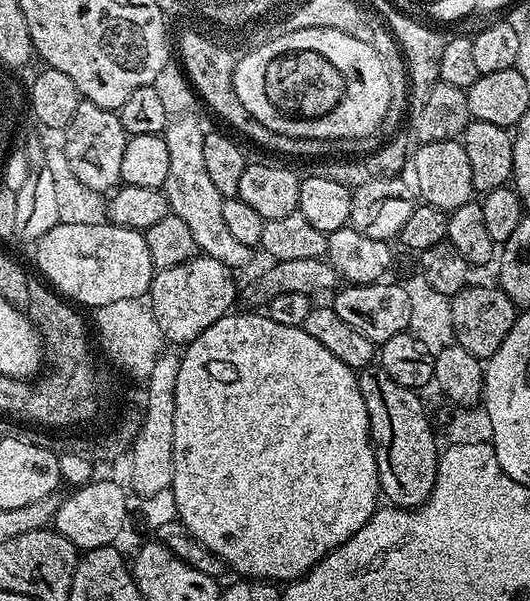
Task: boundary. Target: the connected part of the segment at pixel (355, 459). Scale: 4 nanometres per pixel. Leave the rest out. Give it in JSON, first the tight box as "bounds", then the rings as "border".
{"bounds":[171,312,382,584],"border":[[[230,312],[224,314],[219,320],[215,320],[215,324],[211,324],[211,328],[207,328],[207,332],[200,334],[194,342],[188,343],[184,347],[185,354],[180,355],[179,376],[175,384],[175,476],[171,495],[173,494],[173,502],[177,505],[176,517],[179,521],[189,529],[191,536],[195,536],[195,540],[199,540],[207,548],[211,548],[211,552],[215,552],[215,556],[224,560],[226,567],[237,573],[234,575],[244,576],[249,580],[268,580],[274,584],[288,584],[294,578],[302,578],[316,562],[323,560],[326,554],[342,546],[351,536],[355,536],[355,532],[359,532],[359,528],[363,528],[363,524],[367,524],[367,520],[371,520],[371,516],[377,513],[379,509],[377,498],[382,497],[381,481],[377,471],[377,453],[373,451],[373,440],[369,436],[367,404],[363,404],[363,392],[359,392],[357,374],[347,364],[343,364],[343,360],[335,360],[335,356],[331,356],[331,352],[327,352],[327,348],[323,348],[323,344],[319,344],[319,340],[315,340],[315,336],[307,336],[307,332],[301,327],[275,324],[275,320],[271,320],[261,312],[237,313]]]}

